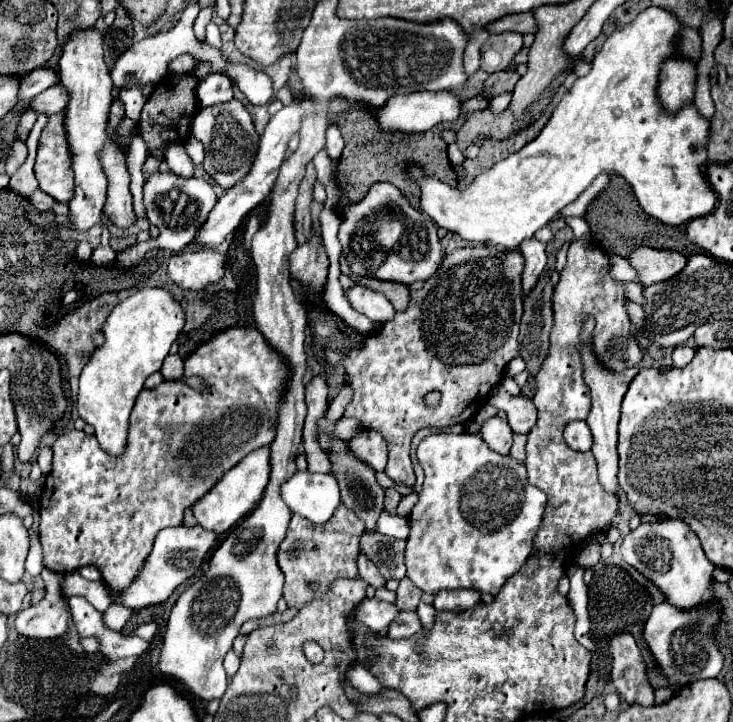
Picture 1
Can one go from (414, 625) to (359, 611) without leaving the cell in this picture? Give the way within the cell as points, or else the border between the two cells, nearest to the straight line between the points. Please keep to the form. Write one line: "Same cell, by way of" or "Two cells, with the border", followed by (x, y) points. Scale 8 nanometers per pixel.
Two cells, with the border (387, 633), (387, 629), (388, 626), (390, 626), (390, 622), (392, 622), (392, 620), (401, 611)

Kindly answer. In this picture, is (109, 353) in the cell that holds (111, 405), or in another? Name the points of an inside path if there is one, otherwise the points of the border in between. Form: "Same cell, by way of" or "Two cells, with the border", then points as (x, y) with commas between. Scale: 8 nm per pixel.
Same cell, by way of (116, 382)

